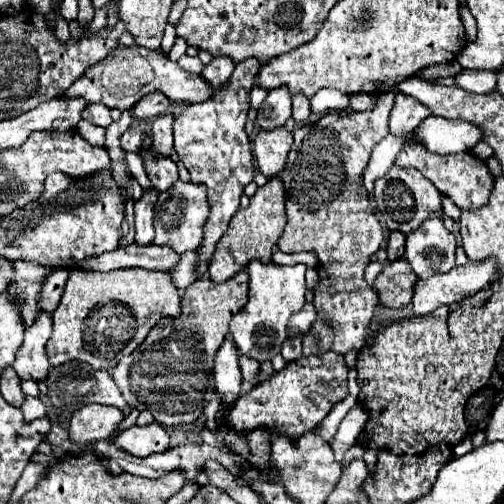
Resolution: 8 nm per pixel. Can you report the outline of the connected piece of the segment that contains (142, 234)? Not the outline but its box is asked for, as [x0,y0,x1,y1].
[135,189,157,245]

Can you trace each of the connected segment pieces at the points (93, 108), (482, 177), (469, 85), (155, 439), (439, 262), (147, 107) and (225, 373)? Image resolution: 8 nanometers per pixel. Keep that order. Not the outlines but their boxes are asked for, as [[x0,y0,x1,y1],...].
[[83,105,111,127],[395,145,493,209],[455,69,495,93],[113,423,169,457],[405,215,455,279],[135,91,169,119],[215,337,241,401]]

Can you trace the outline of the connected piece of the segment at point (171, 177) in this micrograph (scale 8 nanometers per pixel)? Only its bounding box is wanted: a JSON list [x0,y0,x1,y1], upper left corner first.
[137,147,179,191]

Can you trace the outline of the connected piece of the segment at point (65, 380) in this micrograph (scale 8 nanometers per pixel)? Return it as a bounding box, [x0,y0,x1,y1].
[47,361,131,415]

